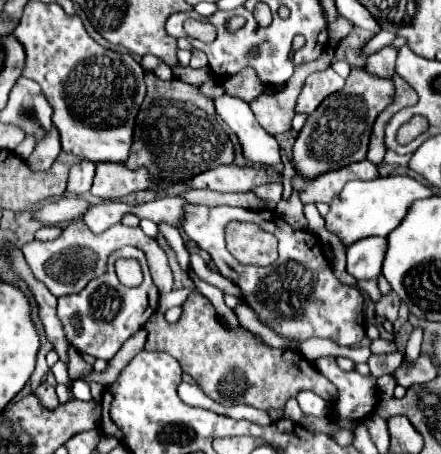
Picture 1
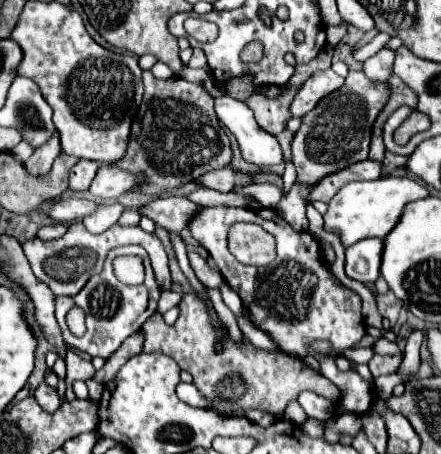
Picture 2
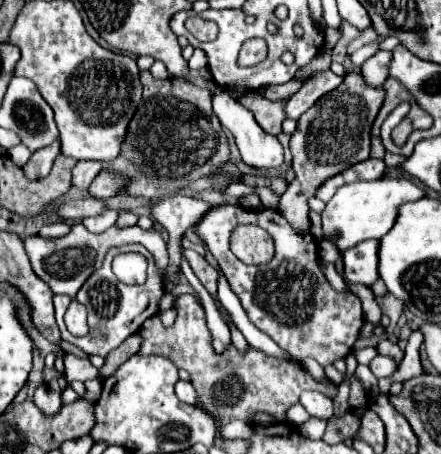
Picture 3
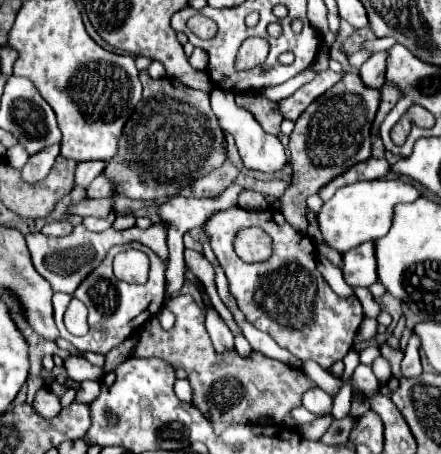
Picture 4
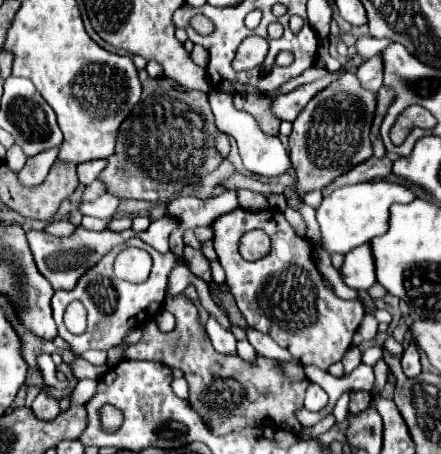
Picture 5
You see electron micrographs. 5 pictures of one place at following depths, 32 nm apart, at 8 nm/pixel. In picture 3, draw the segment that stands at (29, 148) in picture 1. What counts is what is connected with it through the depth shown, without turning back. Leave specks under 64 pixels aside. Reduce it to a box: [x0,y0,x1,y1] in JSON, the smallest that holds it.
[7,143,32,168]

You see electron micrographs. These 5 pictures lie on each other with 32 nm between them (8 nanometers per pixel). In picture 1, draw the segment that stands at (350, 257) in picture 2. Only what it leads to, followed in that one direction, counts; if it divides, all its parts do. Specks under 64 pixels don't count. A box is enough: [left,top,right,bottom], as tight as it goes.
[346,236,386,280]

